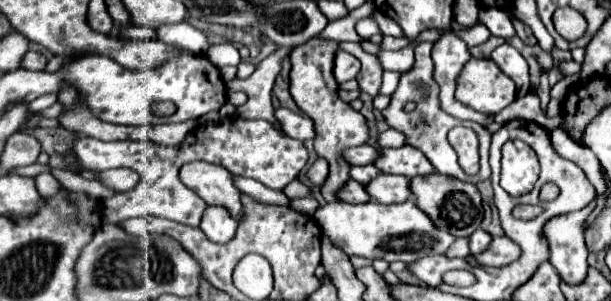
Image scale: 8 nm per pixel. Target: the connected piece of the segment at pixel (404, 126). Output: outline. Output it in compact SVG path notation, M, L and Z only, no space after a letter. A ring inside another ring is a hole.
M420 43L420 45L416 47L416 61L414 61L414 65L412 65L410 71L402 73L396 91L390 95L390 105L382 111L382 115L384 115L386 123L388 123L392 129L396 129L396 131L400 131L400 133L406 135L406 145L412 145L412 147L420 149L420 151L430 159L430 163L436 167L438 173L442 173L442 175L452 175L452 177L456 177L456 179L460 179L460 181L468 181L468 183L480 183L480 181L484 181L484 179L490 177L488 149L490 149L490 137L492 137L492 133L490 133L484 125L480 125L480 123L464 123L462 119L456 119L456 117L448 115L448 113L440 107L440 99L438 99L440 89L438 89L438 83L436 83L434 77L432 77L432 75L434 75L434 63L432 63L430 51L432 51L432 43ZM416 83L426 83L426 85L428 85L428 95L426 95L426 99L424 99L422 93L418 91ZM408 101L416 101L416 103L418 103L418 109L406 113L406 111L404 111L404 105L406 105ZM456 125L474 127L476 133L478 133L478 137L480 137L480 171L478 171L476 175L466 175L466 173L462 171L462 167L458 165L458 155L456 155L456 151L452 149L452 145L448 143L448 139L446 139L448 131L450 131L452 127L456 127Z

